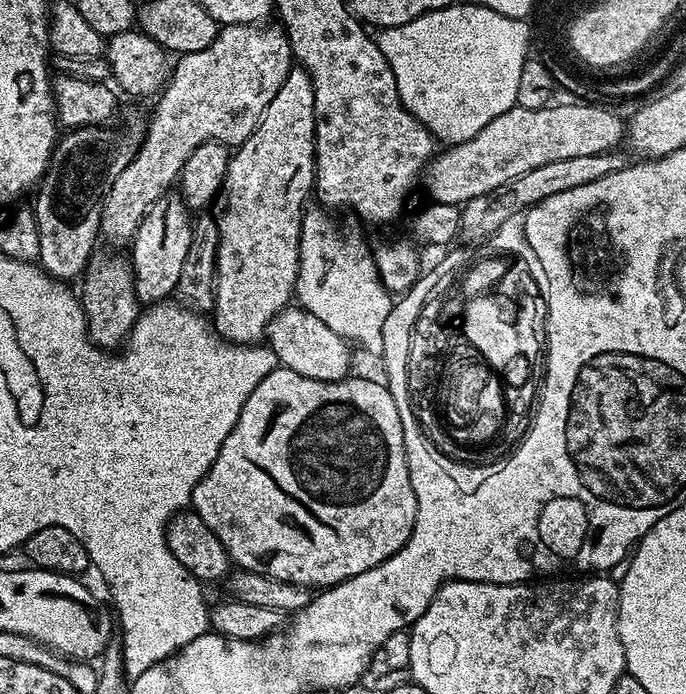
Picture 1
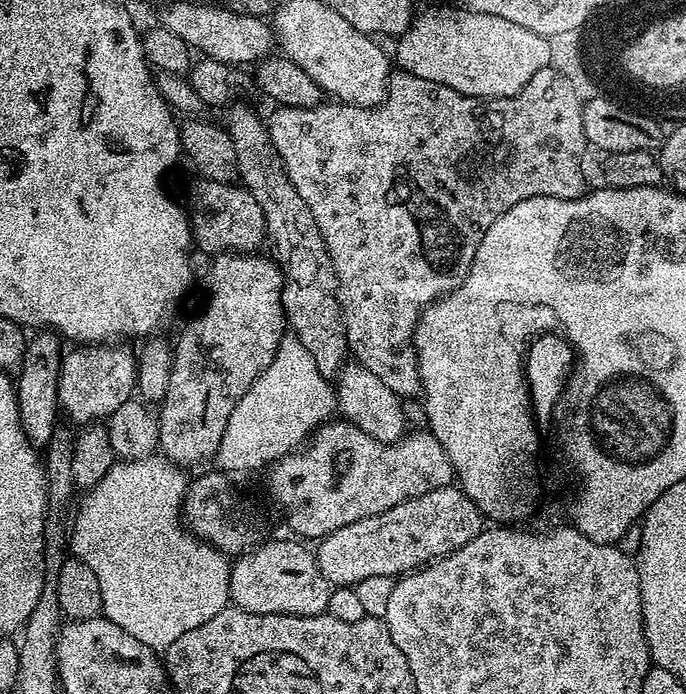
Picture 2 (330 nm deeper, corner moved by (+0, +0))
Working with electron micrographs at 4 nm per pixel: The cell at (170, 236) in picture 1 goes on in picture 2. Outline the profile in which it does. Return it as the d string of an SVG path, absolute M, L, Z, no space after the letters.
M109 342L76 346L73 352L63 353L58 374L59 411L68 415L73 425L87 426L103 421L112 416L122 402L133 399L138 388L138 356L124 346L120 342Z

